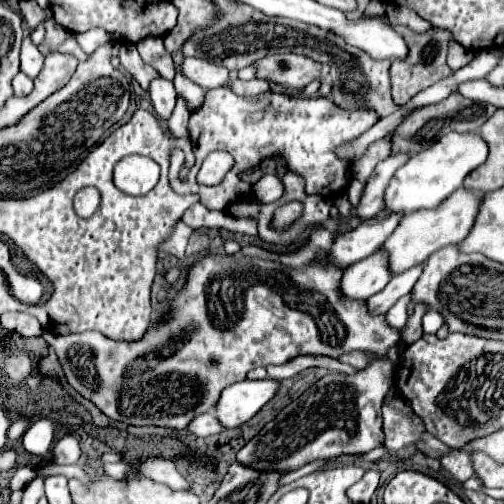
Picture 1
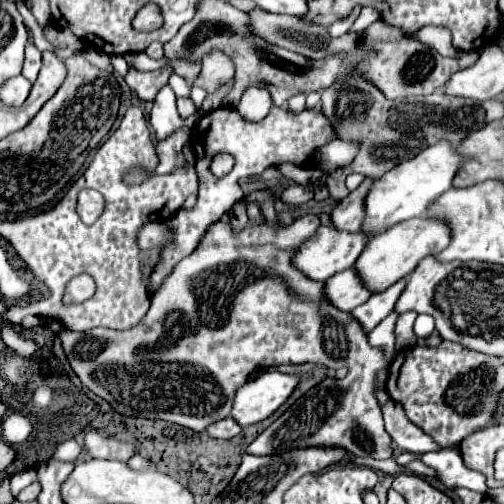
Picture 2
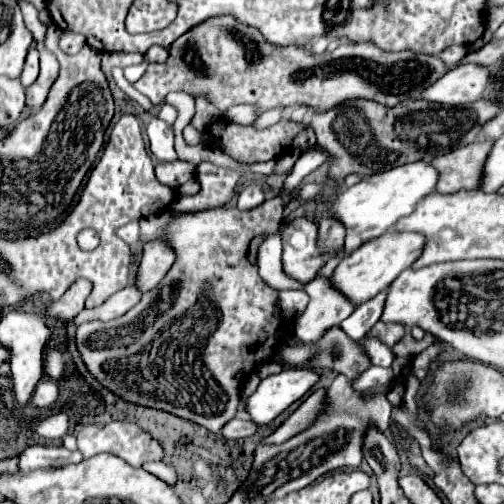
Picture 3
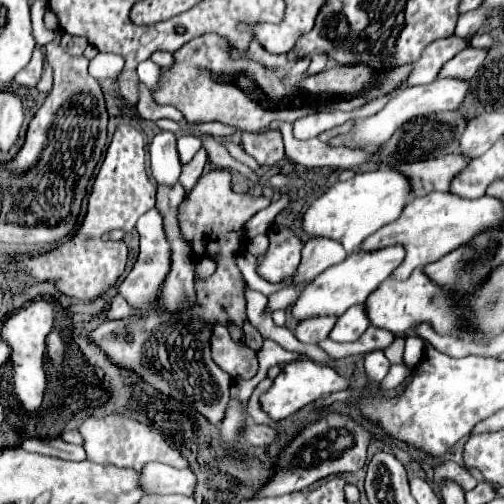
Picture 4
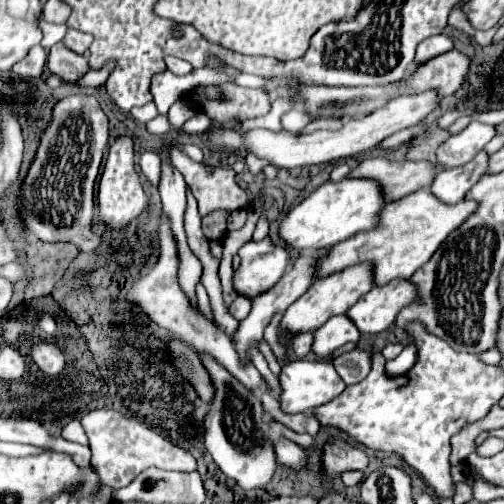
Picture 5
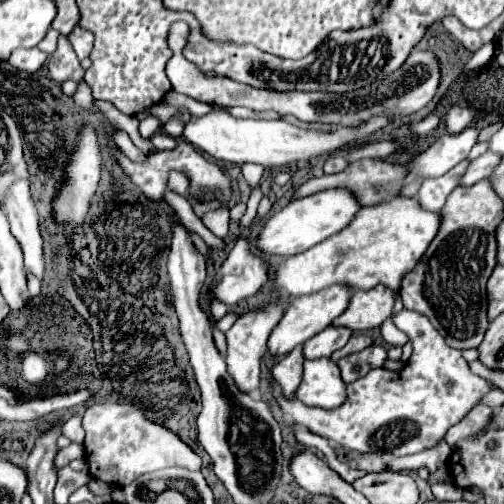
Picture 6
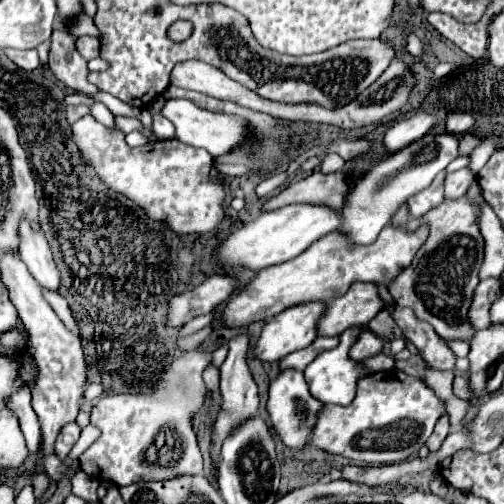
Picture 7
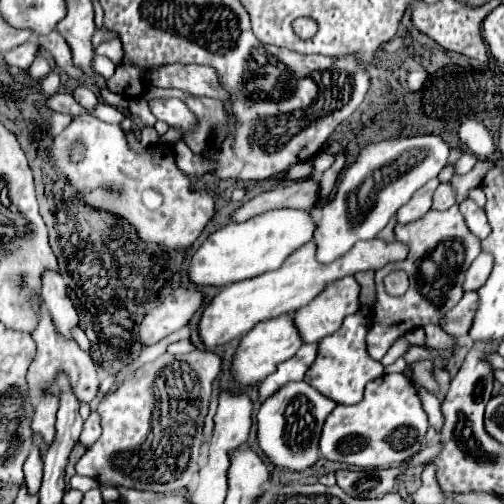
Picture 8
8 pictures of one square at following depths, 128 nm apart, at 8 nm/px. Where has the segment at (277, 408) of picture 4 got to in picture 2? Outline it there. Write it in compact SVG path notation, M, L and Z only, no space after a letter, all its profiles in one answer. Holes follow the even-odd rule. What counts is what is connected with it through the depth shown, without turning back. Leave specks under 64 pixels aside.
M264 372L256 380L242 384L232 402L230 416L240 426L256 424L268 418L296 388L298 376L282 372Z

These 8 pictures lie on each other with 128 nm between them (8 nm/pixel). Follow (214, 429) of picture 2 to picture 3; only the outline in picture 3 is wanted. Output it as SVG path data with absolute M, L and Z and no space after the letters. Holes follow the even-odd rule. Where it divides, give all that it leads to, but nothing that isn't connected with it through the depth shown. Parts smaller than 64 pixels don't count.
M234 418L234 420L228 422L226 426L222 426L220 434L222 434L224 438L234 438L234 440L238 440L238 438L248 438L248 436L252 436L256 430L258 430L258 426L254 426L250 420L246 420L246 418Z

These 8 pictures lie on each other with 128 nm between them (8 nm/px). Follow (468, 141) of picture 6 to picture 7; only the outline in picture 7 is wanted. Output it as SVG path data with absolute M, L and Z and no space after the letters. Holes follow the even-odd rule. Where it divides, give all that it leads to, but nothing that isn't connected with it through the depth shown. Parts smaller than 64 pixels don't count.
M426 134L424 138L412 142L410 146L382 160L370 172L360 176L360 180L352 188L352 196L348 196L348 204L342 208L344 224L340 226L340 230L344 230L346 236L356 244L372 244L380 230L390 222L394 212L410 196L430 186L436 174L442 172L454 158L458 158L458 144L460 140L454 134Z

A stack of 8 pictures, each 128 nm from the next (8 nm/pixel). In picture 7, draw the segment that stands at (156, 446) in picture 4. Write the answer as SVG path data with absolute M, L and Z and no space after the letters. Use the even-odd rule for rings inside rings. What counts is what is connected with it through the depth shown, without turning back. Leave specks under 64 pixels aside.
M188 352L176 358L166 372L160 376L158 392L152 394L116 394L104 396L93 408L90 423L95 424L101 435L80 456L80 468L98 480L112 482L116 486L128 486L140 480L166 480L178 474L200 474L202 472L202 454L196 444L192 430L192 416L198 412L206 398L206 388L202 382L202 372L210 364L210 354L206 352ZM174 430L182 442L182 454L174 466L160 466L146 462L146 450L154 444L158 432Z

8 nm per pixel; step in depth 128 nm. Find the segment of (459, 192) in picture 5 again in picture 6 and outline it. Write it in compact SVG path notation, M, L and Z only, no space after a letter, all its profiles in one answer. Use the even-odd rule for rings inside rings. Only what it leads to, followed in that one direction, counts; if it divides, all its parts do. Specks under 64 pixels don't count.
M464 160L456 168L452 168L452 172L446 172L440 178L428 178L428 180L424 180L422 188L418 192L420 204L424 208L428 208L428 210L434 210L434 212L442 210L444 204L446 204L446 200L448 200L448 196L452 194L452 190L460 186L468 164L470 164L470 160Z

